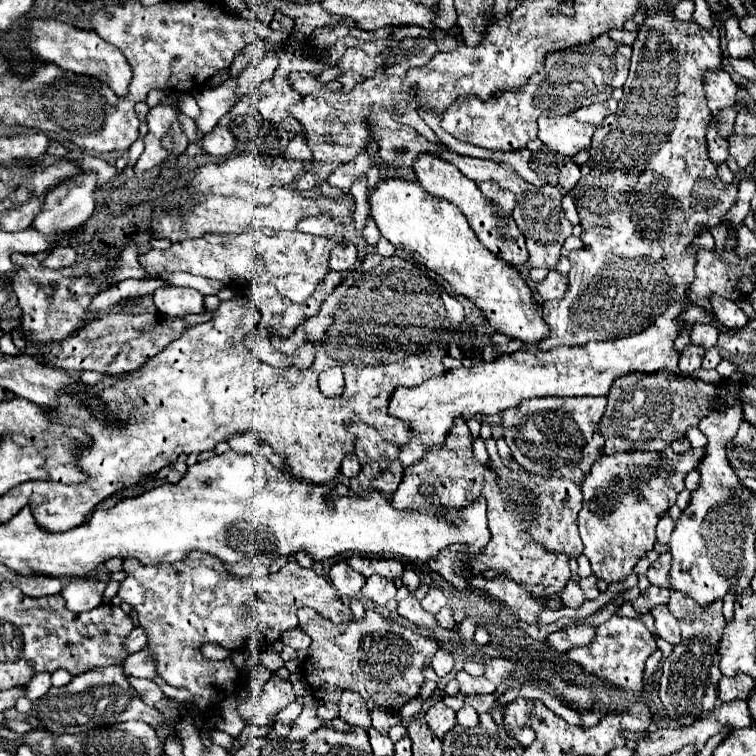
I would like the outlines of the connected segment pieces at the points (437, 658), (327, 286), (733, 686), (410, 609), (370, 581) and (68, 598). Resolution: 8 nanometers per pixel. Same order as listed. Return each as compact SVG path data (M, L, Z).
M439 648L439 650L435 652L433 660L431 660L431 666L433 666L433 670L435 670L435 674L437 674L439 678L447 676L447 674L453 670L453 656L451 656L451 652L445 650L445 648Z
M327 272L327 276L323 278L323 288L317 288L317 290L323 290L323 300L331 294L331 290L335 290L335 286L341 282L341 274L339 272Z
M739 672L735 676L723 676L719 682L719 698L723 702L731 702L737 698L747 698L751 688L755 688L755 678Z
M413 594L399 602L397 612L399 612L403 618L407 618L409 622L413 622L413 624L417 624L417 626L421 626L421 628L435 628L435 626L437 626L437 618L435 618L433 614L425 612L425 610L421 608L419 600L417 600Z
M371 576L371 578L367 578L361 592L363 592L365 598L373 600L375 604L385 606L391 598L395 598L395 590L397 588L395 588L395 584L391 580L381 578L381 576Z
M73 580L63 586L63 598L71 612L87 612L103 604L105 582L101 580Z

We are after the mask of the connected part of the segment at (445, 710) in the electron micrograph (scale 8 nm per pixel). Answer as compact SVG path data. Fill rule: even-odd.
M441 700L431 706L425 714L425 720L429 724L429 728L435 732L435 736L443 738L453 726L455 726L455 710L451 710L449 706L445 706Z

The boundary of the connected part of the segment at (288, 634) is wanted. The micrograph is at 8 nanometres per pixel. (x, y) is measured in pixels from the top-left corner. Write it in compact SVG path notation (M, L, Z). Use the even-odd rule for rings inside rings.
M300 627L286 630L281 636L281 641L295 650L305 650L311 644L310 637Z

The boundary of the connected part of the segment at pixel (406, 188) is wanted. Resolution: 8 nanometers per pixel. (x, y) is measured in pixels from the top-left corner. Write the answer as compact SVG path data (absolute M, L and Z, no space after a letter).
M399 178L379 182L369 198L369 204L371 218L381 234L395 248L403 246L413 260L443 276L457 294L471 300L495 332L507 334L531 346L549 336L549 324L541 314L541 306L535 302L533 292L521 278L519 270L493 256L493 252L479 242L467 218L455 204L431 196L415 182Z

